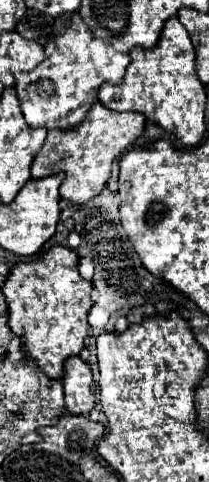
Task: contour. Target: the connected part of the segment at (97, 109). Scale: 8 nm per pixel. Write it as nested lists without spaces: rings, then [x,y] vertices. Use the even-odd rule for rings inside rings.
[[[96,101],[88,111],[88,117],[84,117],[84,121],[76,125],[76,129],[68,129],[68,133],[48,133],[44,145],[40,147],[40,153],[36,153],[32,161],[32,177],[44,177],[64,171],[66,179],[60,185],[62,199],[72,203],[86,203],[104,189],[114,159],[126,153],[128,147],[142,135],[144,123],[146,117],[142,113],[116,113]]]

